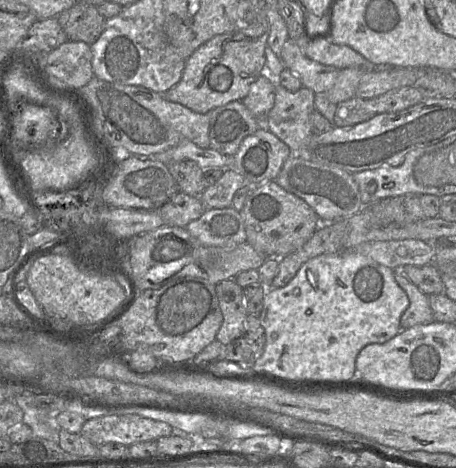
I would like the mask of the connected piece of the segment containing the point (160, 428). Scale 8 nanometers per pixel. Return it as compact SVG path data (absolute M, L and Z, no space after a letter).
M108 415L87 420L81 435L100 446L116 443L129 447L139 442L156 442L159 438L174 434L174 428L157 420L138 415Z

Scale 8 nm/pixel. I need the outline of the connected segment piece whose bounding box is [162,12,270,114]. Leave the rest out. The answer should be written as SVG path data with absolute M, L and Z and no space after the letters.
M260 12L255 24L212 37L186 59L180 81L162 95L168 101L202 114L232 101L242 101L251 84L266 73L265 48L268 46L269 30L266 14Z

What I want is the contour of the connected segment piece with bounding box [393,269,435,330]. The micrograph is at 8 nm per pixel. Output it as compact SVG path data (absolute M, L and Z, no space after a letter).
M394 269L393 271L395 280L409 299L409 306L400 319L402 330L435 321L428 296L412 283L401 269Z

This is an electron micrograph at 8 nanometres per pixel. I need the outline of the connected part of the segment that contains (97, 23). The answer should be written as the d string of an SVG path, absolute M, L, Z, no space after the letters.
M77 2L57 16L67 39L81 41L92 45L104 30L105 18L99 13L97 6Z

